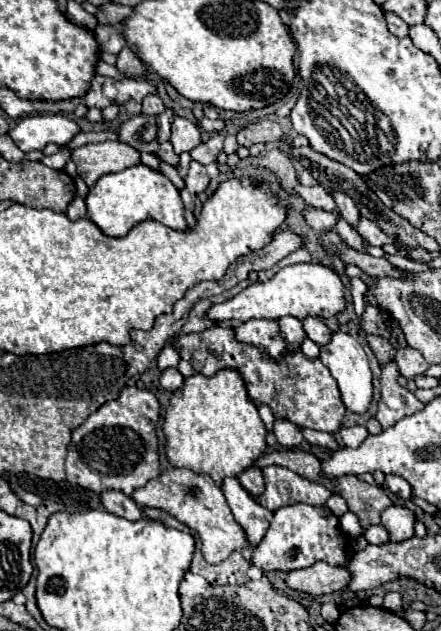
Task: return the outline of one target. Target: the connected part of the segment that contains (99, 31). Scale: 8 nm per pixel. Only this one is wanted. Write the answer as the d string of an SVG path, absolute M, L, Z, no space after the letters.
M120 24L96 26L94 36L96 36L96 42L100 44L100 50L108 52L108 54L118 54L126 44L124 36L120 34Z

